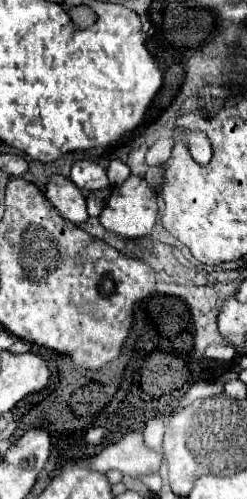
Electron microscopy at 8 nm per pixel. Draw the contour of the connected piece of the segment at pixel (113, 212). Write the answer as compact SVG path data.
M130 176L122 186L112 188L100 216L104 228L124 238L148 236L156 224L158 204L154 190L140 176Z

